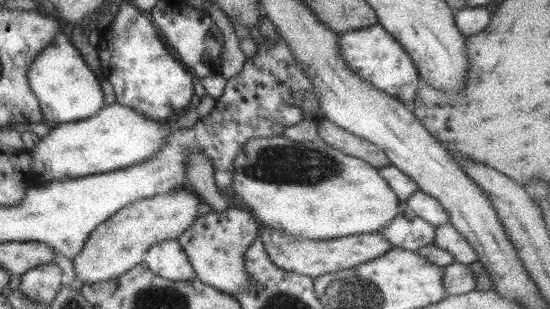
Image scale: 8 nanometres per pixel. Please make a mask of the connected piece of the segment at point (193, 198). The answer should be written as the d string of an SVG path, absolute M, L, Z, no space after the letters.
M175 188L146 199L136 200L118 209L110 219L102 221L88 234L82 249L70 258L73 279L83 283L108 281L145 261L146 250L155 243L176 240L177 237L196 221L198 195L190 188Z

